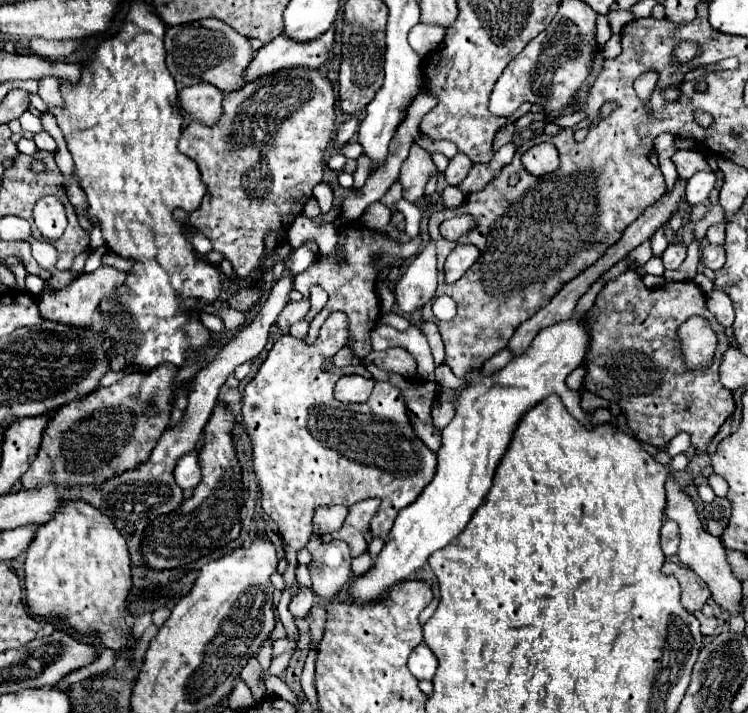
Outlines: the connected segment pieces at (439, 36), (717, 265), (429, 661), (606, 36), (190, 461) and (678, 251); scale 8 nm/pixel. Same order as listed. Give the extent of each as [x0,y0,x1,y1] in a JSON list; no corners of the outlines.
[[408,24,446,56],[702,244,724,270],[408,644,438,680],[596,16,612,46],[174,446,202,490],[660,244,686,270]]

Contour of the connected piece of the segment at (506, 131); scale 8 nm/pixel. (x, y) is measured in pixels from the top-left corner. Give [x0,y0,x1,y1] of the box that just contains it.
[494,124,515,150]

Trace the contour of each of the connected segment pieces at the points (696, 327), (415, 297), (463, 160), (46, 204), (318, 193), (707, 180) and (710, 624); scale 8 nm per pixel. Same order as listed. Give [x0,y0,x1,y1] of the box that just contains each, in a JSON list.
[[678,318,718,370],[394,240,436,314],[444,154,474,186],[34,196,66,240],[313,186,333,213],[686,172,716,204],[694,612,716,636]]

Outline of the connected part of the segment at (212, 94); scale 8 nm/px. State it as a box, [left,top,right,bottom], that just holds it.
[178,82,224,126]

